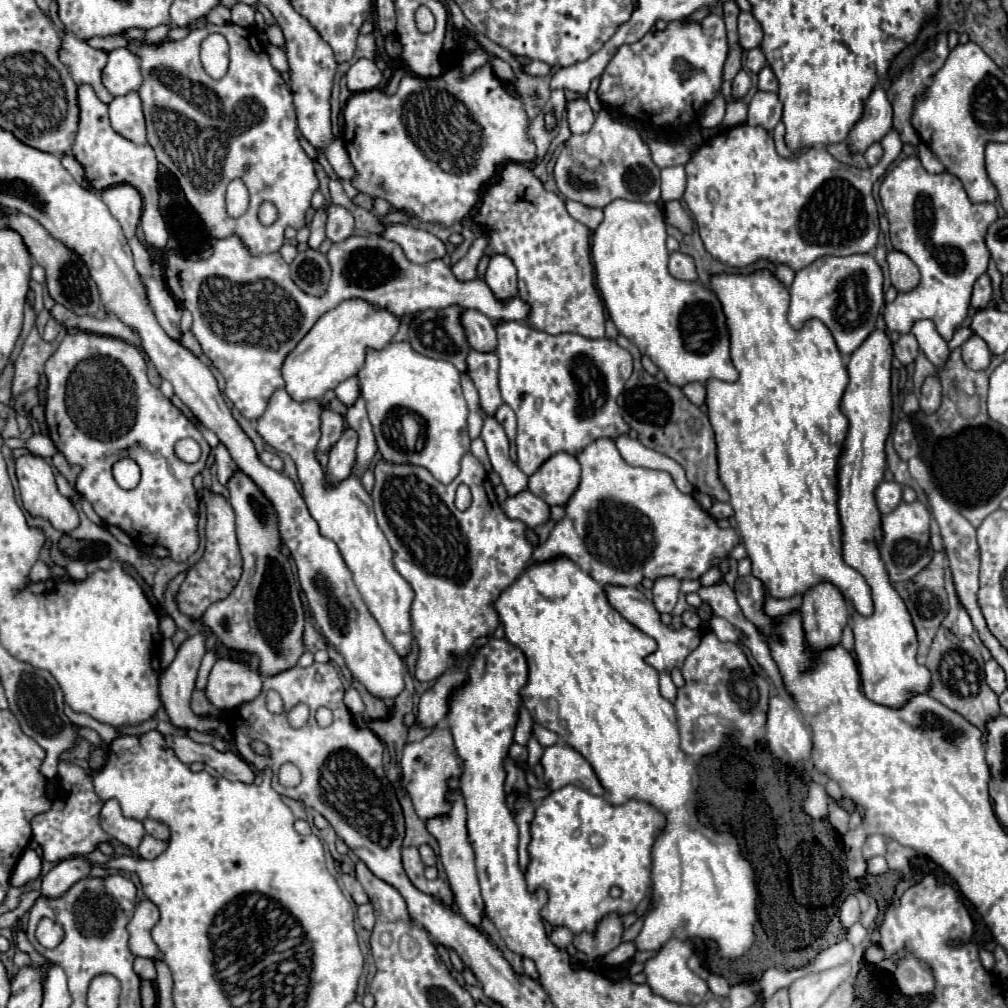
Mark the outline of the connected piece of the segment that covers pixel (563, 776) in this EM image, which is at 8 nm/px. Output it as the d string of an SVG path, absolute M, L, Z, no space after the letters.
M559 742L545 748L541 764L545 770L543 782L549 790L575 784L577 788L583 788L595 796L605 796L605 790L599 784L591 764L583 756L579 756L579 752L575 752L571 746Z

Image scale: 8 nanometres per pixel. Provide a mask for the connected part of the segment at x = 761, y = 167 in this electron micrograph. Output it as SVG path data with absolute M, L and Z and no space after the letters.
M739 124L701 146L685 170L687 188L683 200L695 216L705 250L731 268L747 268L765 258L773 264L787 264L797 272L821 256L851 256L875 250L879 216L871 194L871 174L835 160L825 148L807 148L797 156L783 158L775 152L767 130Z

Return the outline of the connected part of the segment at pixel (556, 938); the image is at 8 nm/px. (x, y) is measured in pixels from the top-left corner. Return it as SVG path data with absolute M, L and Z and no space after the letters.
M555 928L553 934L551 934L551 942L559 948L559 950L565 950L573 940L573 934L567 930L567 928Z

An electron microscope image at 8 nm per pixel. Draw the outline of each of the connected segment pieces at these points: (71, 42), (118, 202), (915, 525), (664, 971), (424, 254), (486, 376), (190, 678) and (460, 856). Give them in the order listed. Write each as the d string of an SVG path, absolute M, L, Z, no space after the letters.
M67 32L61 36L61 42L61 60L71 70L73 80L77 84L89 84L95 90L95 96L109 104L113 96L101 84L101 70L107 64L107 54L103 50L91 48L85 40L79 40Z
M117 184L101 192L101 200L109 206L111 214L119 220L123 232L127 238L135 236L137 230L137 218L143 206L141 194L131 184Z
M915 500L913 504L901 502L893 512L881 516L881 530L883 538L879 542L879 554L887 568L887 574L891 582L903 582L911 580L915 574L919 574L933 558L933 548L929 542L929 522L931 514L925 504Z
M671 940L671 944L665 944L663 948L645 962L643 966L643 974L647 978L649 988L653 990L653 994L669 1000L669 1002L677 1002L677 1004L693 1004L697 1006L705 996L707 996L707 982L701 980L695 972L691 972L687 968L688 959L694 953L693 945L690 942L681 940Z
M385 224L381 236L397 242L405 250L405 256L415 264L431 262L445 256L445 244L437 236L427 230L413 228L411 224Z
M471 350L467 358L467 374L479 390L481 408L487 416L493 416L497 408L503 404L499 392L499 358L491 354L481 354Z
M199 632L199 634L195 634L195 636L189 636L185 642L181 642L179 648L177 648L175 660L171 662L171 666L169 666L169 668L161 674L161 678L159 678L159 696L161 696L161 702L163 702L163 706L165 706L171 722L173 722L175 726L179 726L179 728L197 728L197 730L209 732L209 734L217 732L217 734L221 734L225 740L231 742L233 736L231 736L231 732L229 732L229 728L227 728L225 722L219 722L219 720L215 720L215 718L205 718L205 720L203 720L203 718L195 716L195 714L191 712L191 708L189 708L191 692L193 692L193 688L195 688L197 670L199 670L199 664L201 664L201 660L203 660L203 654L205 654L205 634L203 634L203 632Z
M451 780L449 782L449 800L453 804L451 812L447 816L437 816L435 820L427 820L425 826L427 830L437 838L439 846L441 846L441 862L445 866L445 874L447 874L447 880L451 884L451 890L455 894L455 902L457 902L457 908L461 912L461 916L475 928L481 928L481 912L483 912L483 898L481 898L481 892L479 892L479 882L477 882L477 872L475 872L475 854L473 854L473 848L469 844L469 838L467 838L467 826L465 826L465 804L463 804L463 798L461 798L461 792L459 792L459 782L457 780Z

